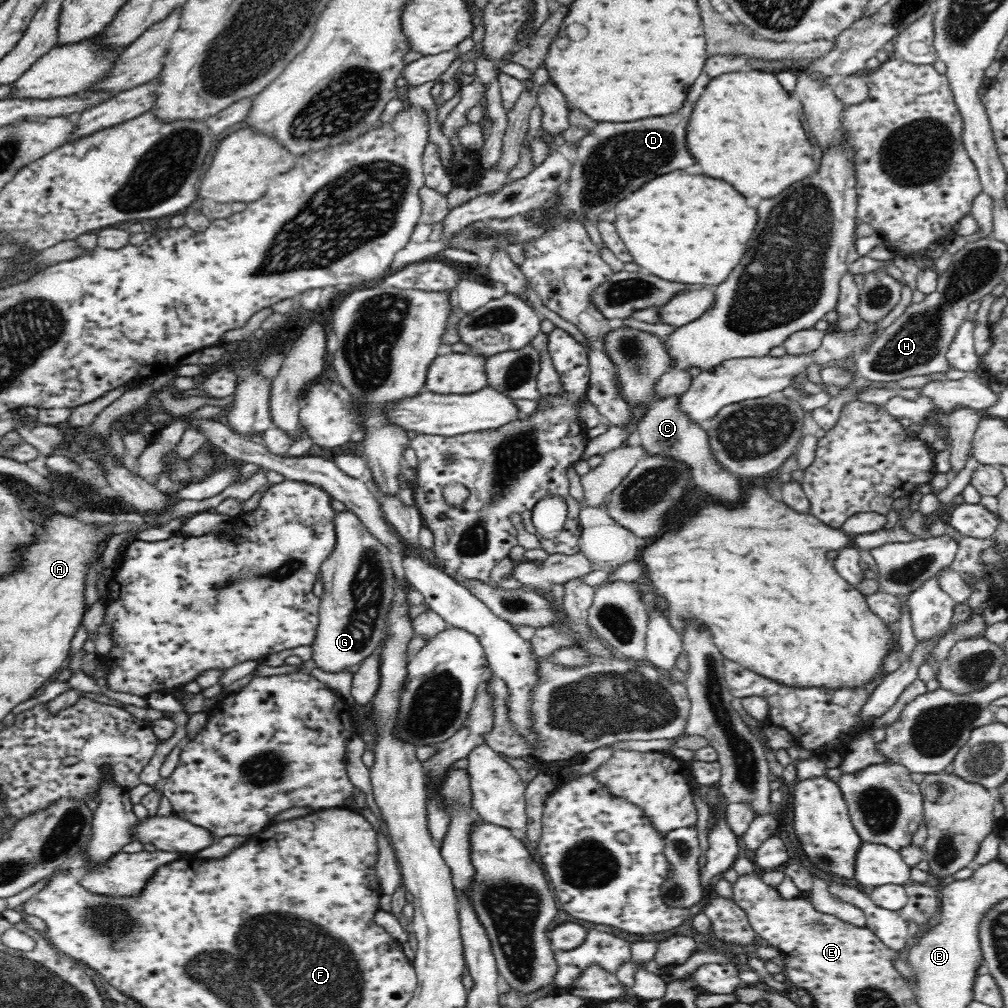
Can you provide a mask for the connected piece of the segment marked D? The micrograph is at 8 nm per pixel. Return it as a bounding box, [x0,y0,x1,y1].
[554,55,746,225]

